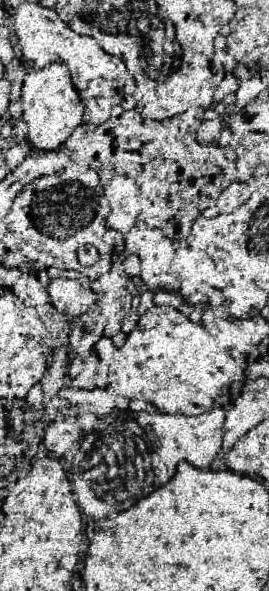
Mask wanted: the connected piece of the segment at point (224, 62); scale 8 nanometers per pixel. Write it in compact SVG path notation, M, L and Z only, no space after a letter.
M223 50L223 52L215 52L213 64L215 64L215 72L227 74L227 76L233 74L233 64L235 64L235 60L233 60L225 50Z

